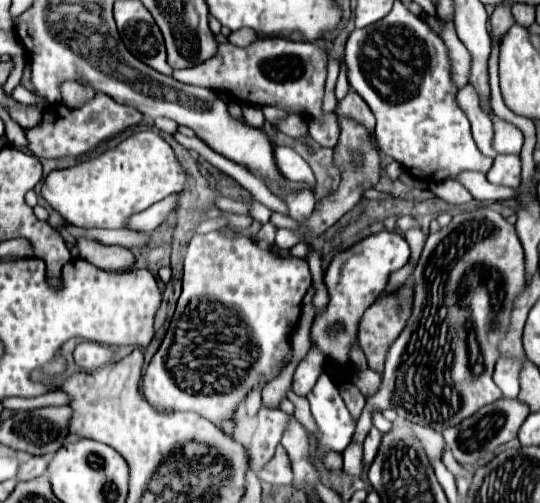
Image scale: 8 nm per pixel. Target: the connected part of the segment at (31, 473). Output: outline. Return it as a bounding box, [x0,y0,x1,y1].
[16,457,48,481]

